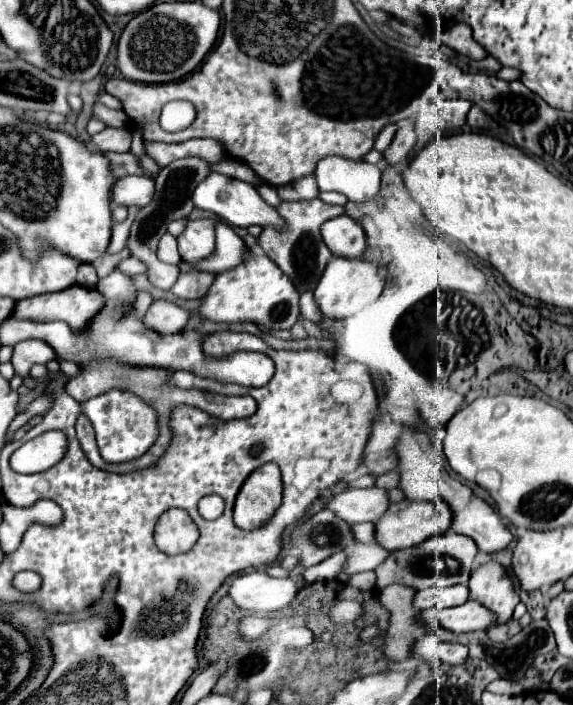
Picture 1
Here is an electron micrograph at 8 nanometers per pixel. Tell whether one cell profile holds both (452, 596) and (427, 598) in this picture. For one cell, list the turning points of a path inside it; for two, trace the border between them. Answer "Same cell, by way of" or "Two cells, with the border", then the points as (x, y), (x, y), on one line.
Same cell, by way of (429, 593)

